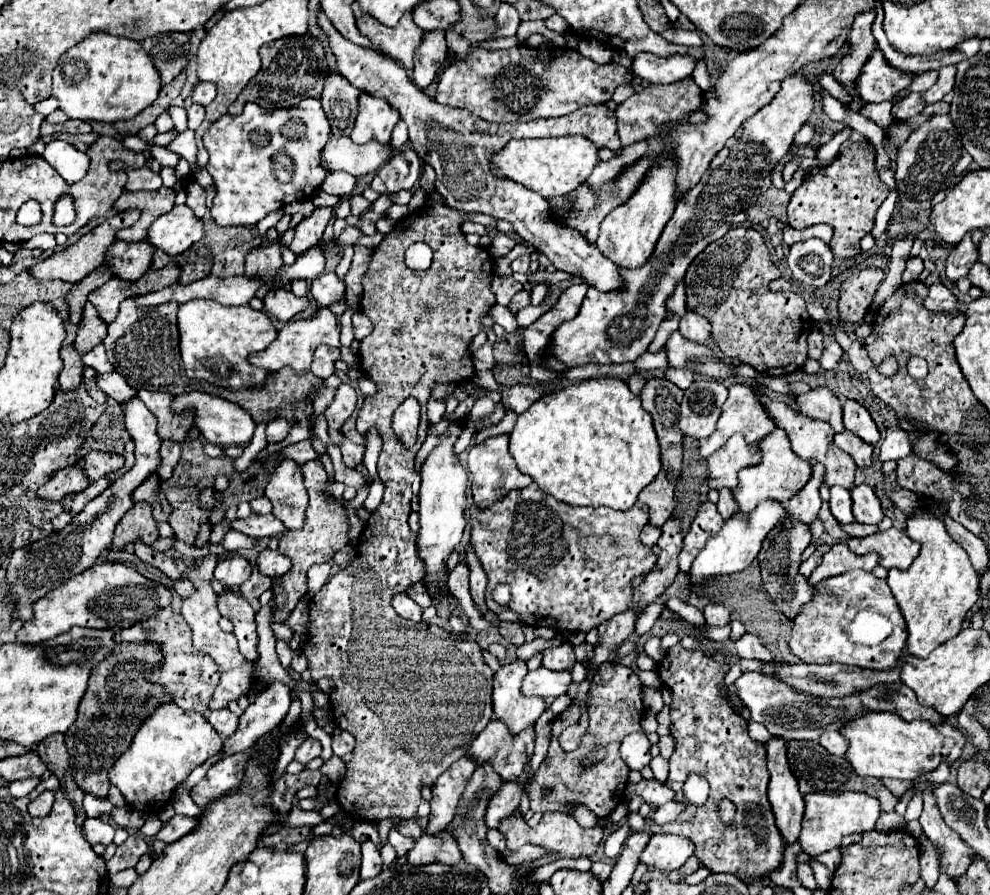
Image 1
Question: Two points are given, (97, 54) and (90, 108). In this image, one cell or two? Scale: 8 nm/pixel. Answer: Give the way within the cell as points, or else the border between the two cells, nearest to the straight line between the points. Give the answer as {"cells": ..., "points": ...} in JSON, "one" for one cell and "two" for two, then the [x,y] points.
{"cells":"one","points":[[97,79]]}

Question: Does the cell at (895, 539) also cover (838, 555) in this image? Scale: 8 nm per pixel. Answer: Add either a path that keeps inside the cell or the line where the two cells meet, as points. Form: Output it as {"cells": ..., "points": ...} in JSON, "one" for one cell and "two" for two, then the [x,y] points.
{"cells":"two","points":[[847,543],[848,549],[851,549],[852,553],[858,555],[868,554],[871,552],[877,553],[879,555],[879,565]]}

